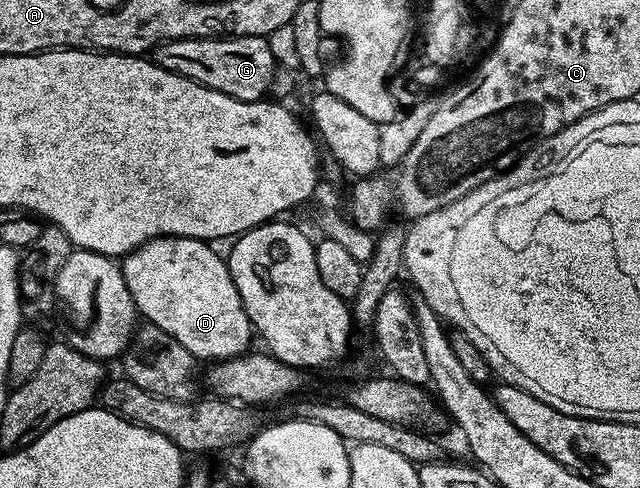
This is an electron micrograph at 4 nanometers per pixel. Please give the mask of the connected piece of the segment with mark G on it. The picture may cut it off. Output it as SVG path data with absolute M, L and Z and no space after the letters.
M260 35L259 37L235 37L234 39L176 39L170 43L163 43L155 51L155 62L163 69L173 71L176 75L187 77L196 83L202 83L204 87L215 89L219 93L227 93L227 97L235 97L239 101L247 101L248 103L255 103L264 100L270 94L270 87L272 86L273 74L277 71L279 63L273 60L273 47L266 36Z

